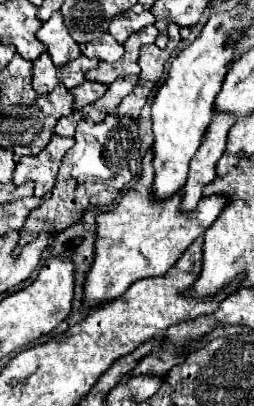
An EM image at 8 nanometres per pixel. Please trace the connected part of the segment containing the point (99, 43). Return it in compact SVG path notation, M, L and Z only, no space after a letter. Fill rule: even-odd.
M105 32L99 40L81 44L79 48L81 48L83 56L97 58L97 60L103 60L103 62L115 62L115 60L121 58L121 52L123 52L123 46L109 32Z

